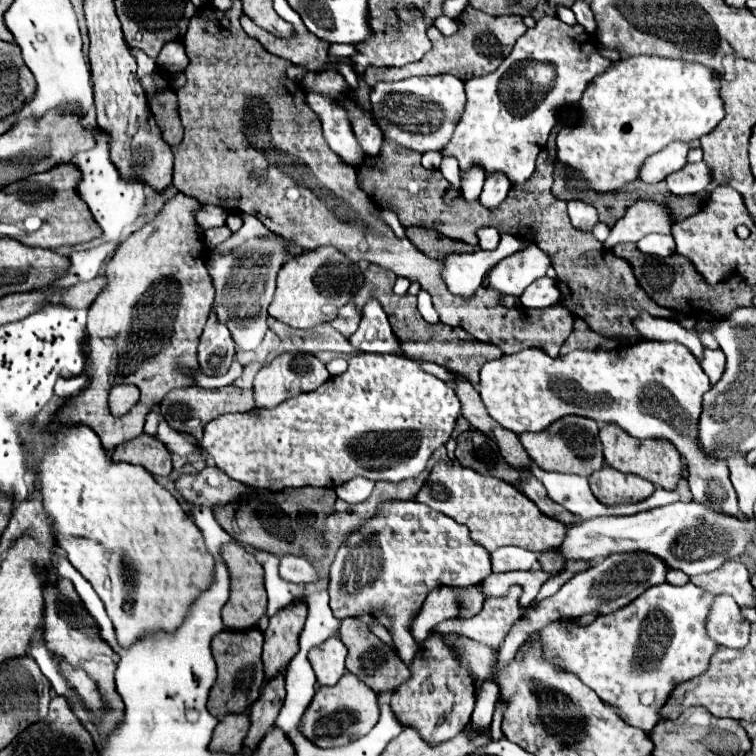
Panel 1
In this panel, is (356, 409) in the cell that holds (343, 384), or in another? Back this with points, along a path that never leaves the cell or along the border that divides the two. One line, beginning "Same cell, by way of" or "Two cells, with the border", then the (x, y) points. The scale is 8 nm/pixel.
Same cell, by way of (351, 404)

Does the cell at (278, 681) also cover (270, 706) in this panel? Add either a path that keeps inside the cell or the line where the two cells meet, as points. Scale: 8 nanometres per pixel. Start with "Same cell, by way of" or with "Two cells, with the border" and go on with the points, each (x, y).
Same cell, by way of (268, 691), (265, 703)

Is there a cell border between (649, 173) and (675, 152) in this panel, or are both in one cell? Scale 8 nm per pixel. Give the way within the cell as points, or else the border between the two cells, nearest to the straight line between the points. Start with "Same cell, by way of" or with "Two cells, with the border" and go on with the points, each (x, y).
Same cell, by way of (662, 162)

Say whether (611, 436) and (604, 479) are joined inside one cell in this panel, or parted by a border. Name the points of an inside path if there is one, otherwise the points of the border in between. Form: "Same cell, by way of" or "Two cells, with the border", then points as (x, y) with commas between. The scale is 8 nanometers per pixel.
Two cells, with the border (605, 464), (614, 467), (618, 471), (622, 471), (622, 473), (640, 475), (640, 477), (655, 484), (656, 487)

